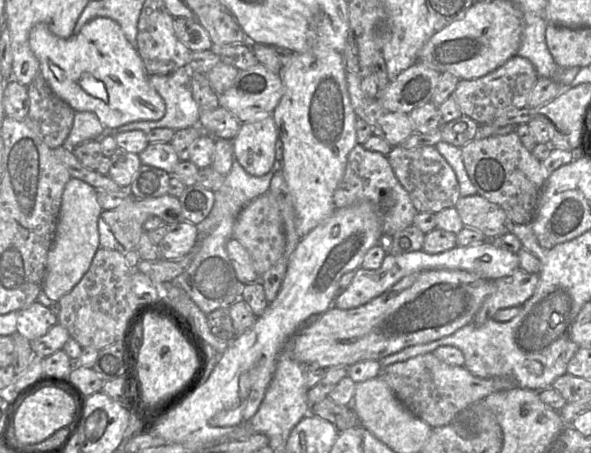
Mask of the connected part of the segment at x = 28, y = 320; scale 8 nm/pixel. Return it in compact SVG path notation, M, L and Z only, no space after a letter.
M35 301L27 308L18 311L16 332L33 341L46 334L57 323L57 315Z

